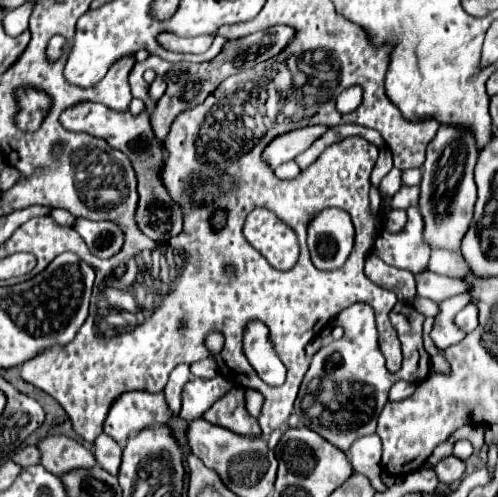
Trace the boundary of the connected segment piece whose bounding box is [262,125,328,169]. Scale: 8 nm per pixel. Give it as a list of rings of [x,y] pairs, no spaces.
[[[312,125],[312,127],[302,127],[302,129],[288,131],[284,135],[278,135],[266,145],[262,153],[262,161],[270,169],[276,169],[278,165],[292,161],[296,155],[306,151],[322,133],[326,133],[326,129],[328,127],[324,125]]]

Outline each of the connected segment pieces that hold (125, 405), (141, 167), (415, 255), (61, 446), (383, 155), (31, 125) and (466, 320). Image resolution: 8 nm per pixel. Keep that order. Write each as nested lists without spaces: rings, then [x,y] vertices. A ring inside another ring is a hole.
[[[126,391],[112,403],[104,421],[104,433],[124,445],[130,435],[136,435],[146,427],[168,423],[170,419],[172,409],[168,407],[164,393]]]
[[[86,101],[86,103],[78,103],[74,107],[68,107],[60,115],[60,123],[64,129],[74,131],[74,133],[88,133],[94,137],[102,137],[114,149],[128,155],[128,159],[134,167],[134,173],[138,177],[138,197],[140,199],[138,199],[138,207],[136,207],[136,225],[146,237],[150,237],[152,241],[166,243],[172,237],[182,233],[182,223],[184,223],[182,209],[178,203],[172,201],[170,193],[162,185],[162,167],[164,167],[168,153],[166,153],[164,145],[156,139],[146,111],[138,117],[132,117],[130,113],[112,113],[112,109],[108,109],[106,105]]]
[[[416,207],[408,209],[408,221],[402,231],[380,233],[372,253],[392,267],[408,269],[412,273],[424,271],[428,267],[430,249],[424,239],[424,221],[420,211]]]
[[[64,435],[46,437],[38,447],[42,451],[42,465],[58,477],[74,469],[92,469],[98,465],[92,451]]]
[[[382,147],[380,149],[380,157],[378,157],[378,161],[376,161],[376,165],[374,165],[374,171],[371,172],[370,181],[371,184],[378,189],[378,185],[380,185],[380,179],[388,173],[392,169],[392,153],[390,153],[390,149],[388,147]]]
[[[20,89],[20,109],[22,111],[16,117],[20,129],[38,129],[44,113],[48,111],[48,97],[44,97],[44,93],[36,93],[34,89]]]
[[[468,303],[468,305],[454,317],[454,323],[456,323],[460,329],[464,329],[466,333],[472,331],[472,329],[476,329],[476,321],[478,321],[478,309],[476,309],[474,303]]]

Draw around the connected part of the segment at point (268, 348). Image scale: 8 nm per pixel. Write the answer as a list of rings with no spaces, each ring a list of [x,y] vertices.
[[[248,323],[244,331],[244,351],[250,365],[268,385],[282,385],[286,381],[286,367],[274,355],[272,343],[268,341],[268,329],[264,323]]]

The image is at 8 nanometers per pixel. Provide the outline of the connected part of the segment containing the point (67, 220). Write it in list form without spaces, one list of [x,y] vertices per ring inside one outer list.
[[[52,209],[50,215],[52,215],[52,219],[56,219],[58,225],[74,225],[74,221],[76,221],[76,217],[66,209]]]

